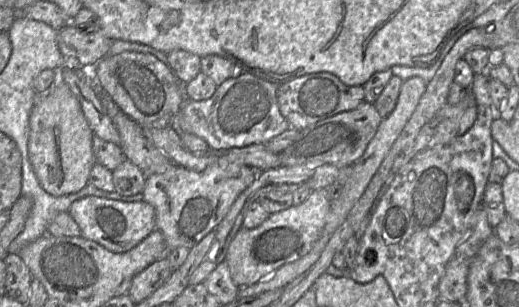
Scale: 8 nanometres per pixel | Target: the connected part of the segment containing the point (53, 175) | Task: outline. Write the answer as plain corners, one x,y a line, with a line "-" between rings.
57,81
48,92
38,94
29,123
28,156
41,187
56,197
84,188
96,163
92,149
94,133
68,85

